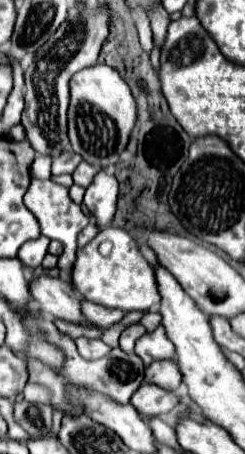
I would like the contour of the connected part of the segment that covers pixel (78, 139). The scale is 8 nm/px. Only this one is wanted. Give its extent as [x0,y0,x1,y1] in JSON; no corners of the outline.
[69,64,137,168]

